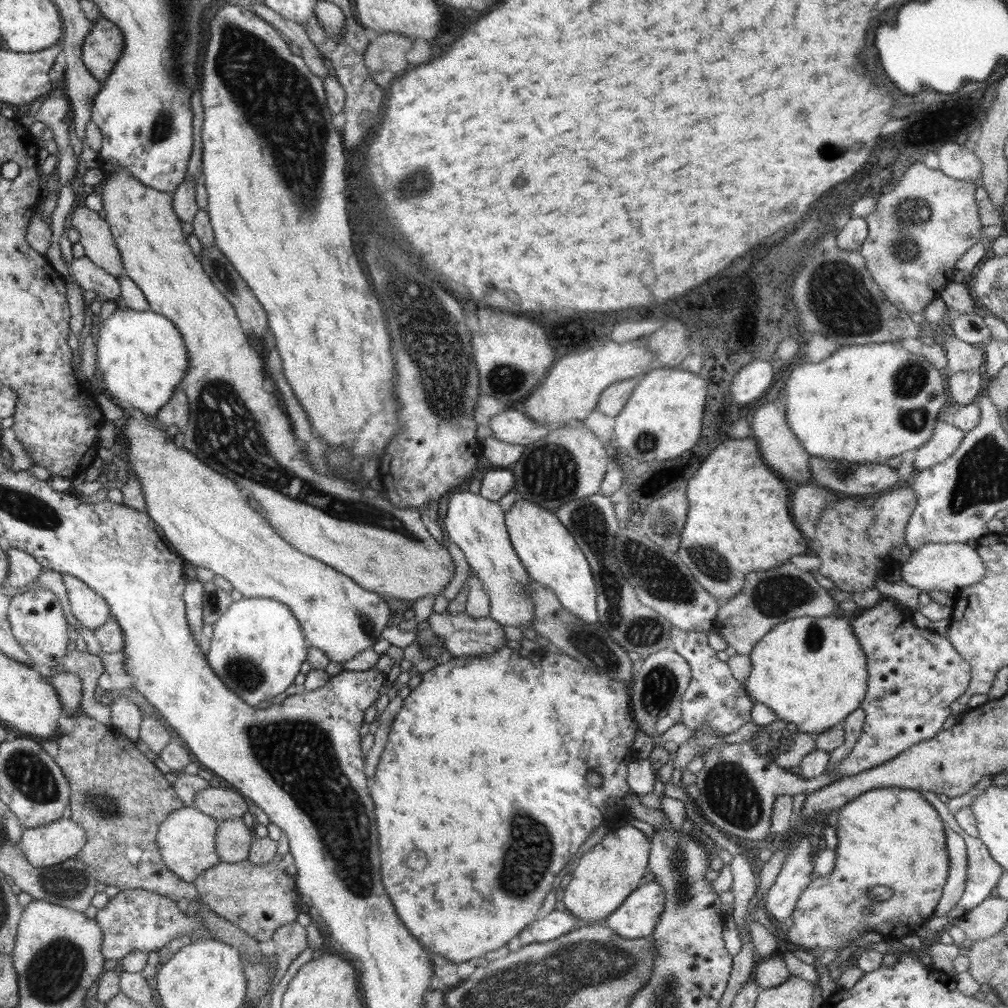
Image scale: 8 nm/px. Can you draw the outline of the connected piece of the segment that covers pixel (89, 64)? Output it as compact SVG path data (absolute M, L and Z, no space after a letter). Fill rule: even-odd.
M99 16L82 43L81 57L86 68L102 83L110 76L122 53L124 53L122 31L107 18Z

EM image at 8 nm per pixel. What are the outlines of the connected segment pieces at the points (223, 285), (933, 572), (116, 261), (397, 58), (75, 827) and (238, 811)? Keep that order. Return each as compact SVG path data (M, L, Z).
M216 246L203 248L199 261L210 281L226 300L230 301L242 324L250 326L252 334L262 340L268 334L266 314L247 283Z
M926 543L913 549L908 560L898 564L904 582L926 593L931 590L961 591L986 574L982 557L968 543Z
M82 200L72 209L71 226L80 233L79 244L82 244L85 256L94 265L104 268L106 273L116 279L123 276L124 268L121 256L114 243L109 224L86 207Z
M383 32L370 41L365 53L365 65L370 72L393 72L402 76L410 68L406 54L413 48L413 39L397 32Z
M60 817L44 826L23 828L18 845L28 863L40 869L74 858L86 841L86 831L80 824Z
M206 788L194 797L195 808L222 822L229 818L242 818L250 802L238 792L224 788Z

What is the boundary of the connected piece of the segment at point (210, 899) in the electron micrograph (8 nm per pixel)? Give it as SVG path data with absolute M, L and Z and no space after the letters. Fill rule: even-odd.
M250 860L238 863L221 861L197 876L193 882L201 904L238 926L258 942L270 942L277 928L296 922L295 879L284 873L284 865L270 862L256 865Z

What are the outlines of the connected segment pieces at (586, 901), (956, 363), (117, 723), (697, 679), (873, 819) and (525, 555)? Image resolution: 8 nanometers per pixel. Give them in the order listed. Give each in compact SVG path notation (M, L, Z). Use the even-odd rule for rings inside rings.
M626 823L610 827L610 832L602 842L584 853L571 873L572 879L564 890L561 908L575 916L580 923L597 924L612 914L624 899L641 884L642 877L648 872L651 842L636 827Z
M946 325L943 327L946 335L946 346L944 350L947 356L946 374L956 374L957 372L966 372L967 370L980 370L984 368L984 350L968 342L960 340Z
M121 695L116 696L109 706L111 709L112 728L136 744L139 741L139 729L144 713L134 702Z
M673 627L671 641L673 649L691 668L692 680L675 710L682 718L682 724L692 731L696 731L702 725L708 725L718 735L731 734L740 730L744 724L748 724L751 721L754 699L744 685L734 678L727 663L718 659L717 652L708 645L706 632L688 632Z
M884 787L864 792L842 806L837 815L838 828L835 832L838 846L834 869L826 877L818 875L812 879L808 888L800 895L792 914L794 926L788 933L789 940L802 949L820 954L828 949L841 952L849 940L866 932L878 932L889 941L916 935L933 918L950 870L946 825L938 811L921 796L920 791ZM873 886L888 886L893 890L891 898L878 903L872 902L866 892Z
M523 498L505 512L505 525L512 546L532 580L549 588L574 616L590 624L598 623L594 575L578 543L560 519L552 511Z

